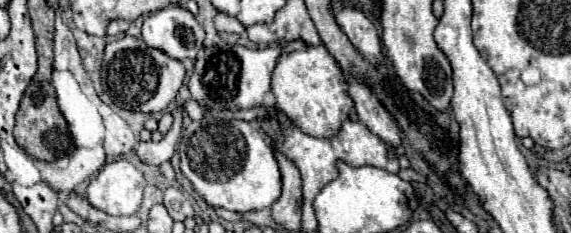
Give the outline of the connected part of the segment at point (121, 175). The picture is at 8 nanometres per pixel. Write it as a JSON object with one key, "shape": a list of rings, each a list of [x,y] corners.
{"shape":[[[114,160],[106,162],[96,178],[90,180],[86,200],[110,216],[136,214],[142,204],[144,186],[146,182],[140,170],[128,160]]]}

